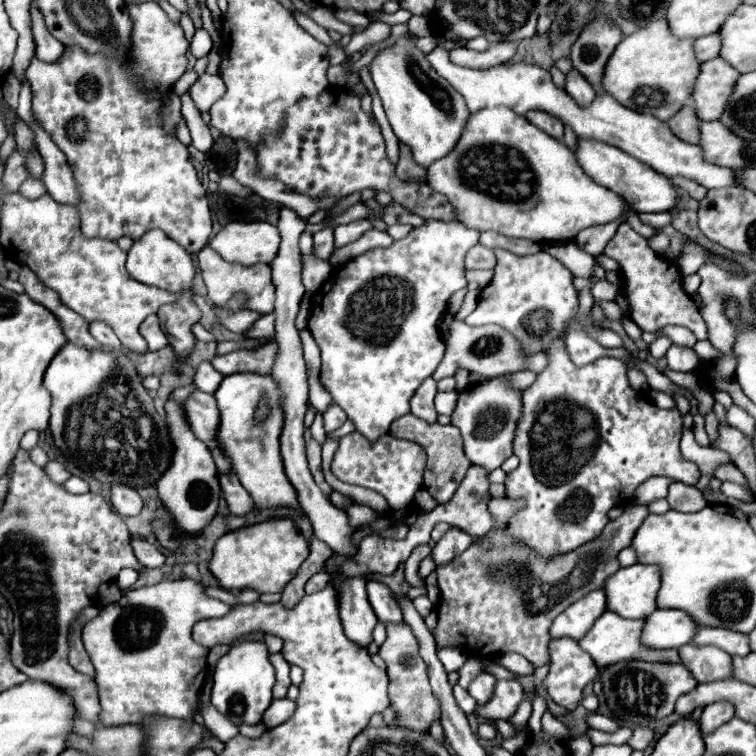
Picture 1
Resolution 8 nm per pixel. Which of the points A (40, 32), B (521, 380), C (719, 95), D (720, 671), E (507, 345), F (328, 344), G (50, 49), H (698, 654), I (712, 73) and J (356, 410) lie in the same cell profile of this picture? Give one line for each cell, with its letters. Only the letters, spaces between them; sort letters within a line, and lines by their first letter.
A G
B
C I
D H
E
F J

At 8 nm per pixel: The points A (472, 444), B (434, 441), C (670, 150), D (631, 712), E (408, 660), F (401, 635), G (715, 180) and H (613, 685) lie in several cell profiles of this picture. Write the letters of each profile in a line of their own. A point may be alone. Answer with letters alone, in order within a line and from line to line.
A
B
C G
D H
E F

